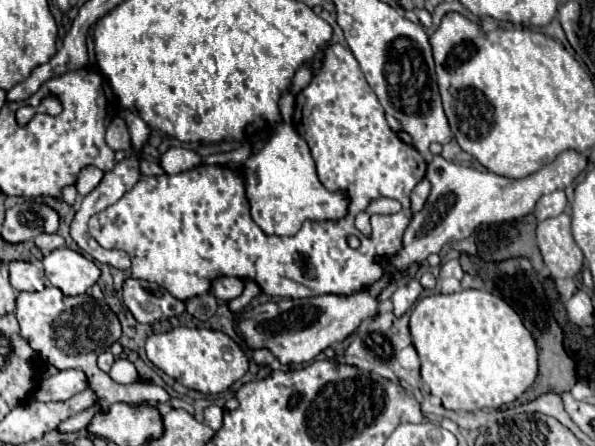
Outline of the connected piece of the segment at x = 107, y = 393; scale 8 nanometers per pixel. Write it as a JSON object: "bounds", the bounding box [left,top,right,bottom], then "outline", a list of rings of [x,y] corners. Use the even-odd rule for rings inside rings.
{"bounds":[16,287,170,409],"outline":[[[46,287],[44,291],[20,293],[16,299],[16,319],[20,323],[20,335],[30,343],[30,347],[38,353],[44,363],[50,363],[58,369],[80,369],[86,373],[88,383],[96,397],[102,403],[102,409],[108,405],[126,401],[126,403],[140,403],[140,401],[156,401],[166,403],[170,395],[166,389],[148,383],[132,383],[132,385],[118,385],[114,383],[108,373],[100,371],[96,365],[96,357],[106,351],[114,341],[120,337],[120,321],[116,313],[106,305],[102,299],[94,299],[92,295],[78,295],[78,297],[64,297],[60,289]]]}

